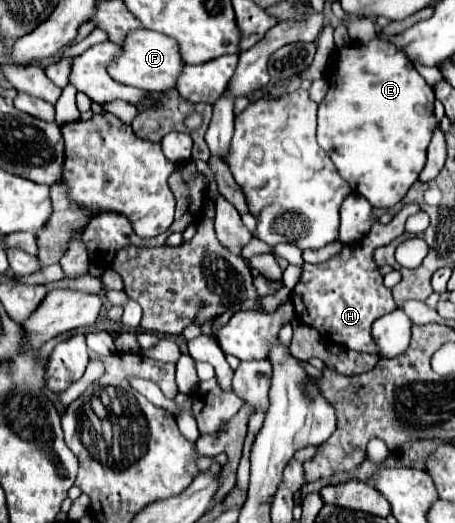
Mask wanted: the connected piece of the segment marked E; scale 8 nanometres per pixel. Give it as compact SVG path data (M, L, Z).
M375 37L369 43L347 45L337 49L335 61L329 75L329 91L319 103L319 127L317 141L327 151L331 161L351 189L363 195L373 207L393 207L399 203L409 187L419 179L419 173L425 165L425 153L433 129L437 127L433 115L433 87L415 71L409 57L393 47L393 43Z

